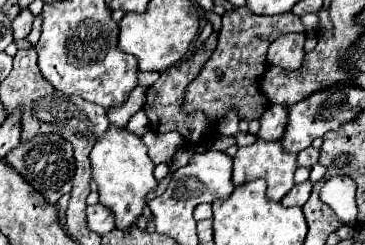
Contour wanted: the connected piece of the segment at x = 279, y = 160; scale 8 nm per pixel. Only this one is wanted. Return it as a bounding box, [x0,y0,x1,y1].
[233,139,297,201]

